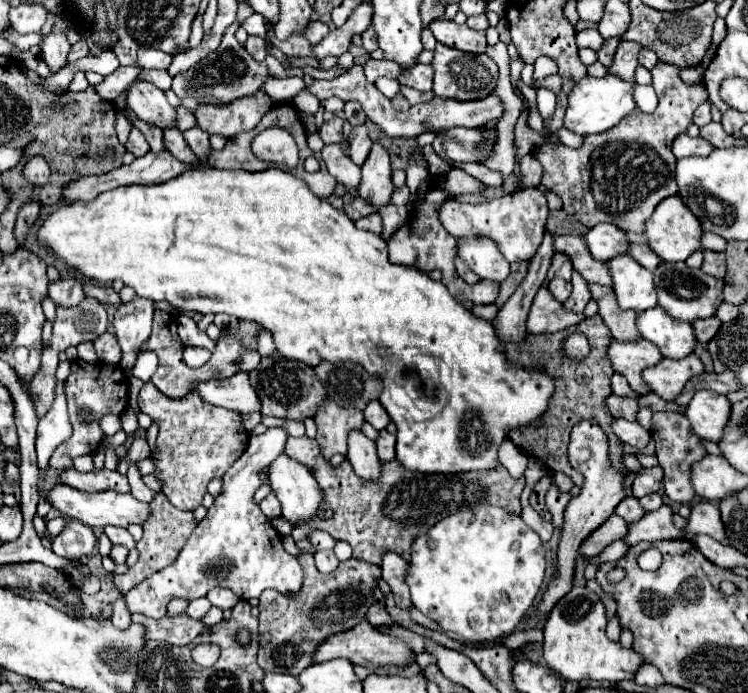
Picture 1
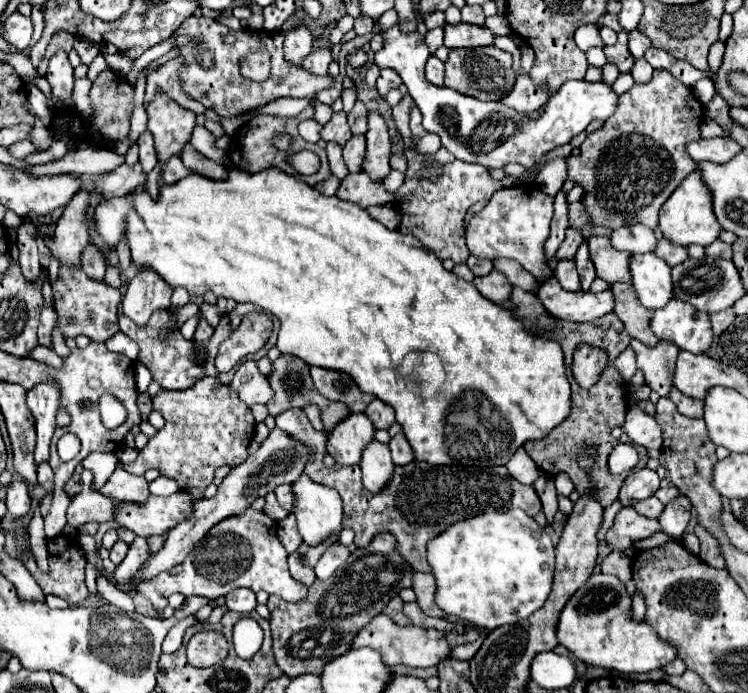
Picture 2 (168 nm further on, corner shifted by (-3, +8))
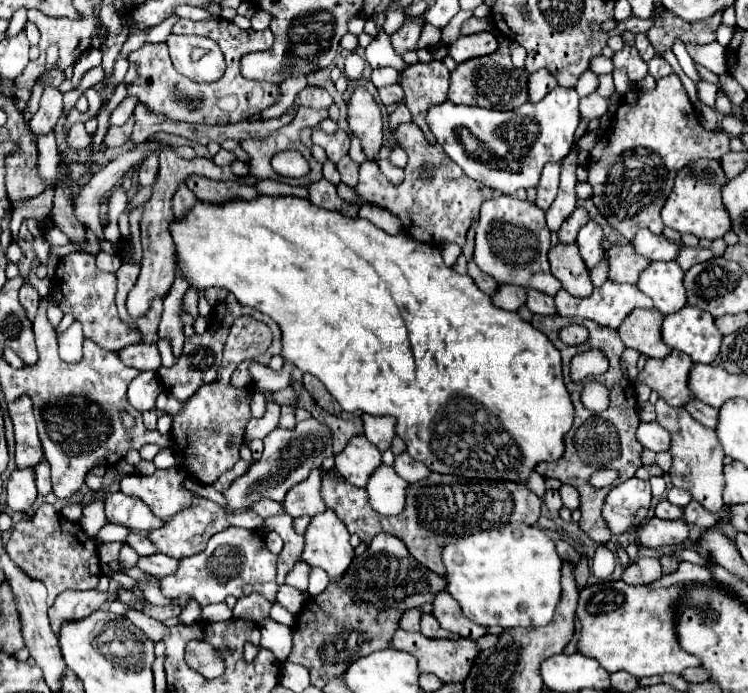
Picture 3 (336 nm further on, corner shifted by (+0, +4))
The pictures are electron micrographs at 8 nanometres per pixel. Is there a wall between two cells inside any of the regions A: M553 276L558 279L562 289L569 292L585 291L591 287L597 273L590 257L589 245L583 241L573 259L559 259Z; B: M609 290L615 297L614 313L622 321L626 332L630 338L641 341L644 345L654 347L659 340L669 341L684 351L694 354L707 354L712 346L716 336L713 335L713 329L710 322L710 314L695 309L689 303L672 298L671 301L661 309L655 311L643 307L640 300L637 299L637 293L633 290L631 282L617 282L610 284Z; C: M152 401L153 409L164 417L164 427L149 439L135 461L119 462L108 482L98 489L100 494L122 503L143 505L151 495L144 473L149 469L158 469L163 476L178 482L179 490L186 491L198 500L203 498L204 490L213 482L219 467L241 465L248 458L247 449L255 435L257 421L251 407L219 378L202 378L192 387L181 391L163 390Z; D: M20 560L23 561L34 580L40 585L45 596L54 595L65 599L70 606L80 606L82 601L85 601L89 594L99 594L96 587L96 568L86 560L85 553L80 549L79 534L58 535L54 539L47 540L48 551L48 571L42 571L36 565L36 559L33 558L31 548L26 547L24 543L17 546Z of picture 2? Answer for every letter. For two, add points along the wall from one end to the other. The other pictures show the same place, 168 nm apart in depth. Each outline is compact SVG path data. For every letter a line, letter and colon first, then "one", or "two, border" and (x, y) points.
A: two, border (574, 260), (577, 275), (581, 290)
B: two, border (654, 311), (649, 320), (649, 325), (658, 340)
C: two, border (119, 466), (134, 474), (143, 474)
D: two, border (87, 560), (83, 567), (83, 581), (89, 593)

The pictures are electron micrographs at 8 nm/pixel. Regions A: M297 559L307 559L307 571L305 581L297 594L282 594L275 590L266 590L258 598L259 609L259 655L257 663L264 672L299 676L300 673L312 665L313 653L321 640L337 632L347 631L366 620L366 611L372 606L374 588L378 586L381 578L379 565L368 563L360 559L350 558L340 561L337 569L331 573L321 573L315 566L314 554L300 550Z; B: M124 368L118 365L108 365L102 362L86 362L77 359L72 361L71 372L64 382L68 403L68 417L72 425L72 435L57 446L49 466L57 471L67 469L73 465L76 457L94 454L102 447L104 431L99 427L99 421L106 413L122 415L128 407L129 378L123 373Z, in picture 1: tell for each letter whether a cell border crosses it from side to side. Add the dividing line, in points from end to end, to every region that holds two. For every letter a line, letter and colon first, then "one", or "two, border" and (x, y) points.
A: one
B: one

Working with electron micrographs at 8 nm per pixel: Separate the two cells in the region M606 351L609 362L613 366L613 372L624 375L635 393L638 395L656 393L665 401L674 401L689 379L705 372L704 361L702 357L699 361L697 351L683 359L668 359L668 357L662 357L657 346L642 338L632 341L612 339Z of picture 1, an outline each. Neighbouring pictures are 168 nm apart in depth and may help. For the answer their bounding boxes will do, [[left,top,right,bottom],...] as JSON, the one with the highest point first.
[[606,338,662,395],[641,351,704,401]]

